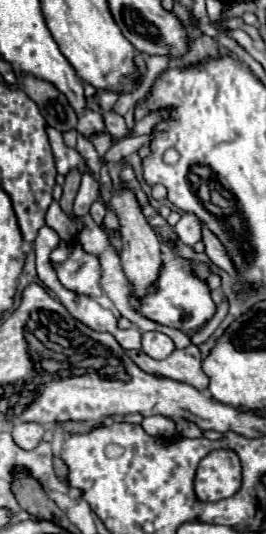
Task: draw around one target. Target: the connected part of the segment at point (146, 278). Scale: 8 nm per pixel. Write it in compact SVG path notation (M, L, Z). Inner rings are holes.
M114 186L114 198L110 202L110 206L114 208L114 212L120 218L120 232L122 232L122 244L124 244L124 252L120 254L122 260L122 268L124 274L130 282L130 290L134 298L144 298L146 294L154 294L158 290L158 278L162 274L162 244L158 242L154 230L146 224L146 218L142 216L142 212L138 212L138 204L132 196L130 190L124 188L124 192L120 194Z

